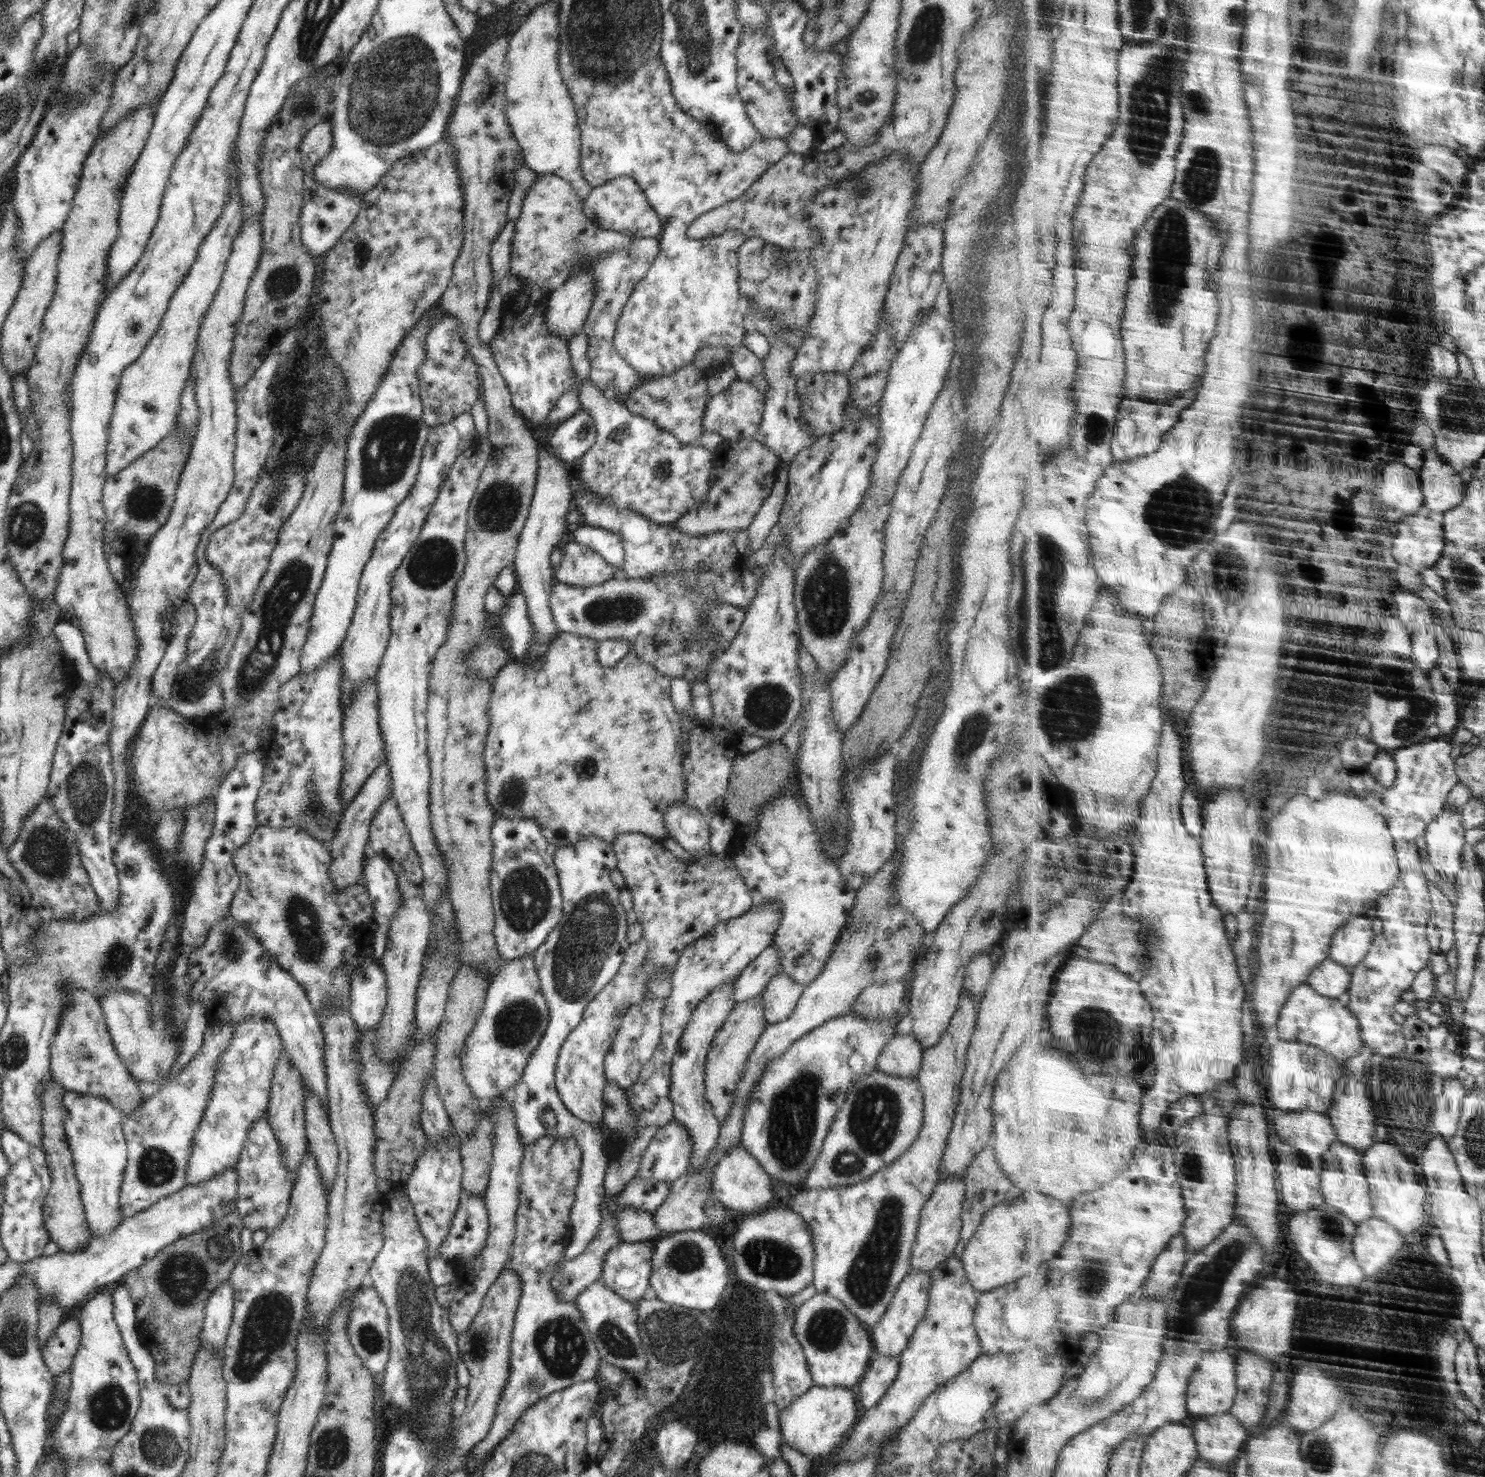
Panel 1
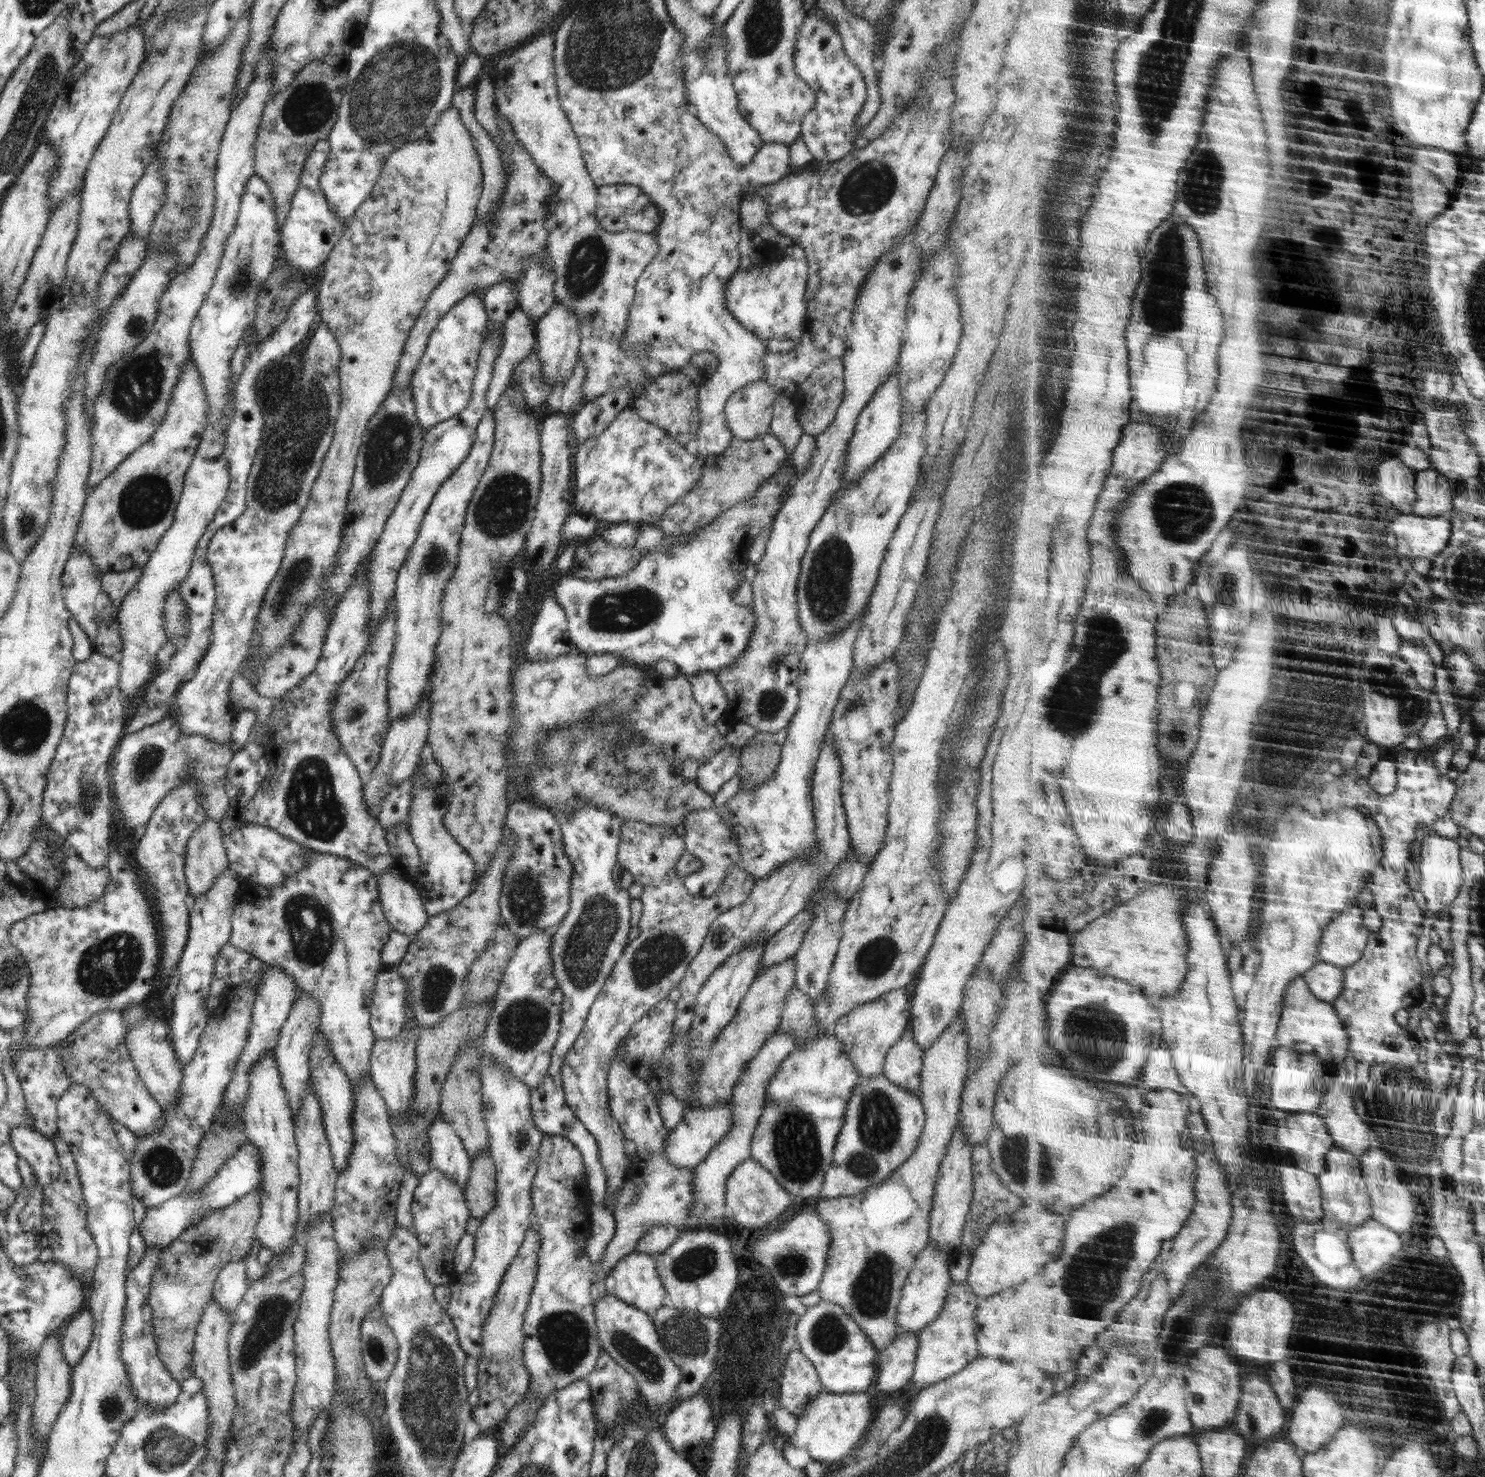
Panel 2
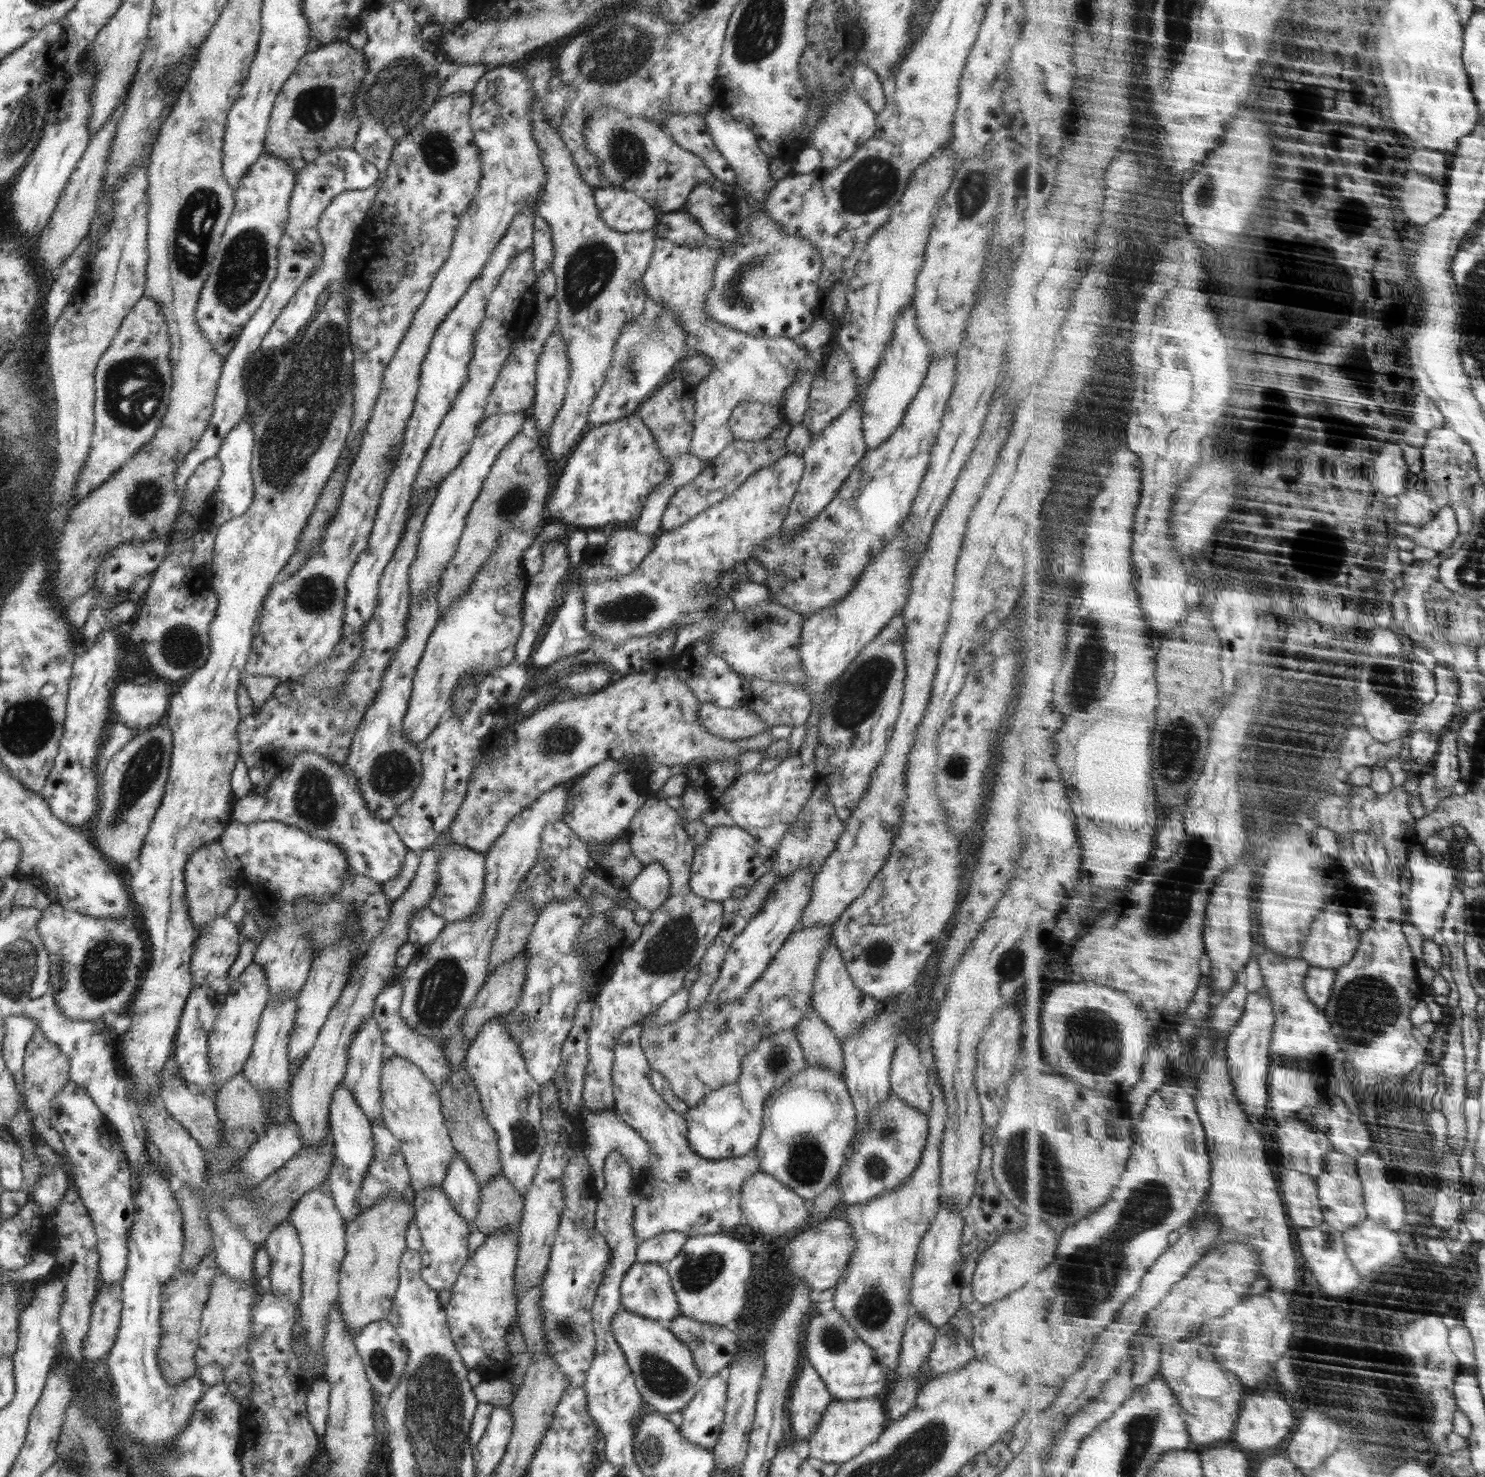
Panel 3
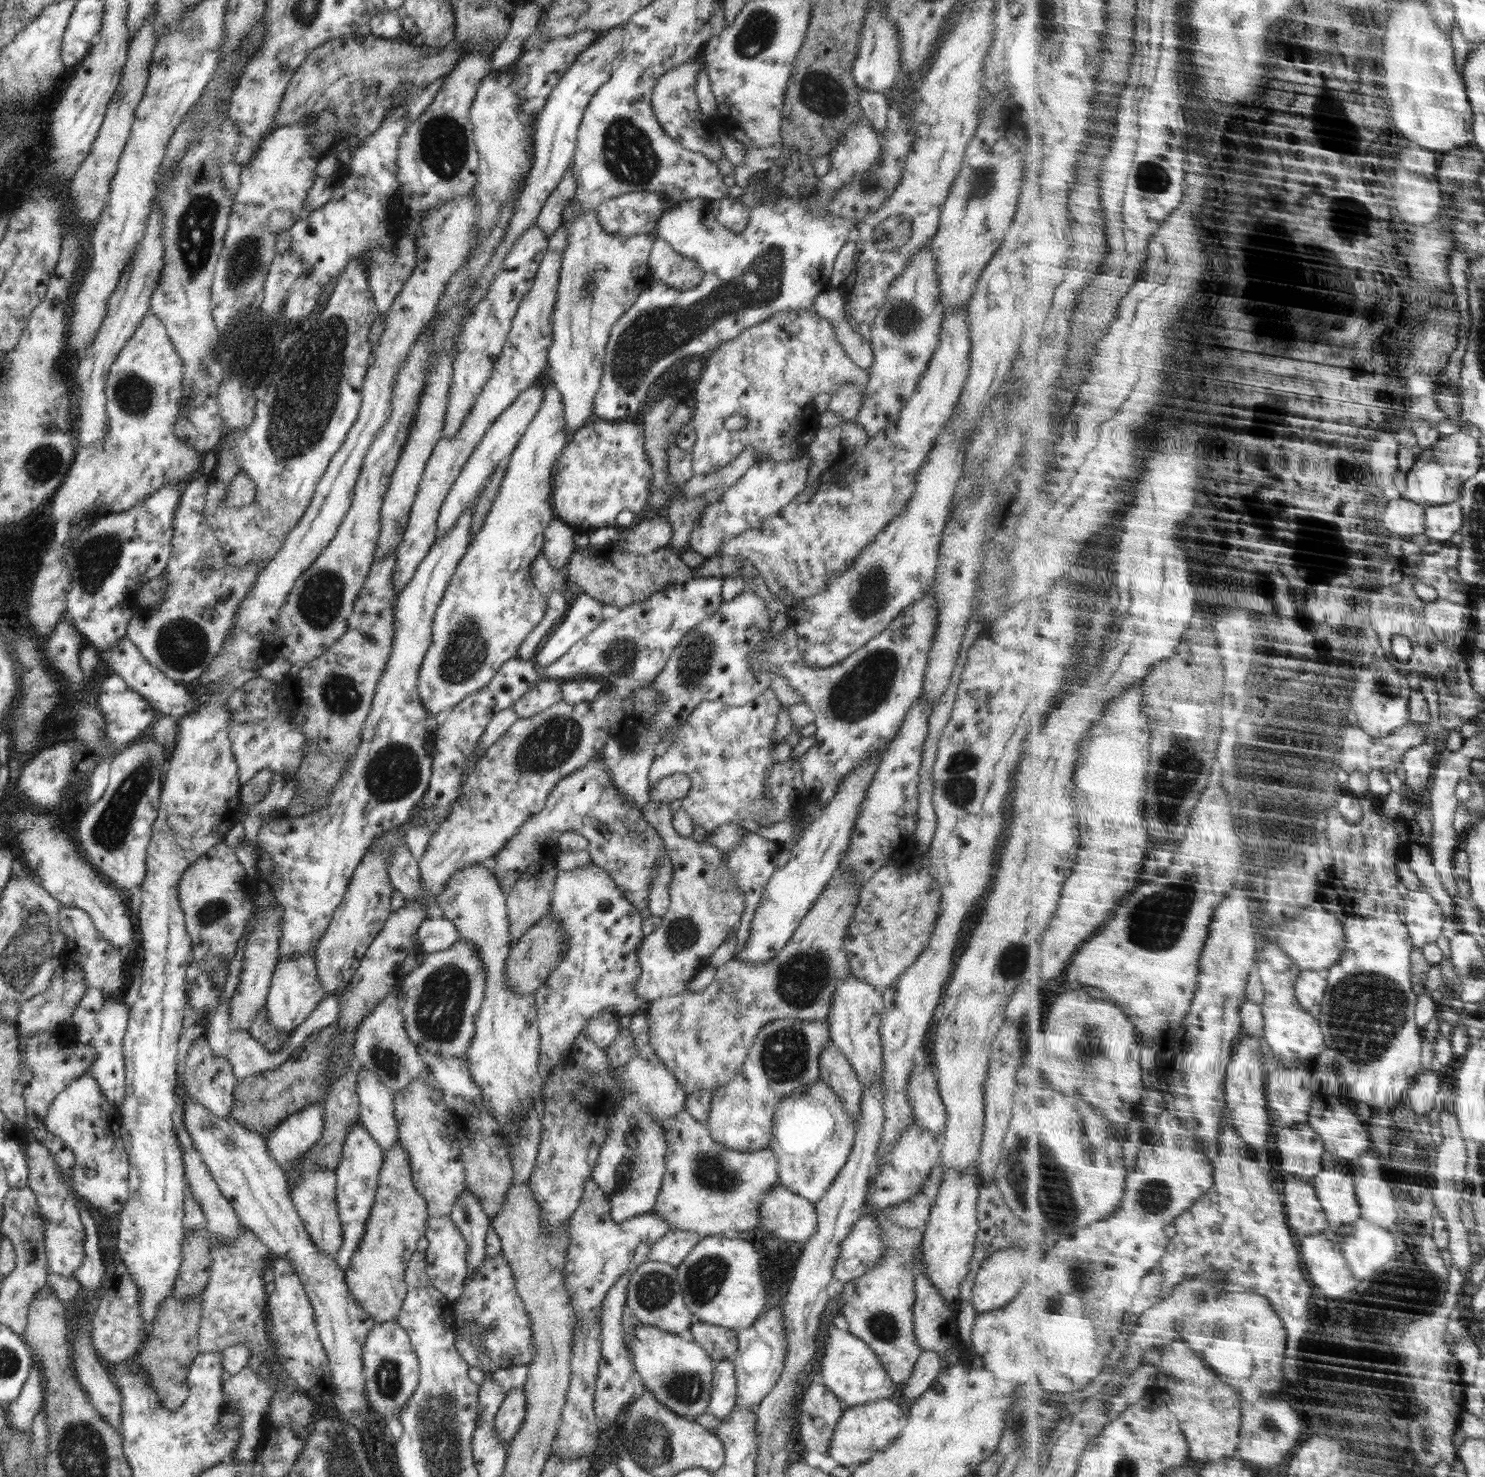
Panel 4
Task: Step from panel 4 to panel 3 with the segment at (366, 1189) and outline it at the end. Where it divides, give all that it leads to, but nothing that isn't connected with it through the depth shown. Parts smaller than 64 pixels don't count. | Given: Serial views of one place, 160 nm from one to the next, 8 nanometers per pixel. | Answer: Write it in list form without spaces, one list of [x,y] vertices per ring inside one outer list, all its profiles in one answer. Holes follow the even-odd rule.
[[[343,1083],[338,1086],[332,1096],[329,1126],[330,1136],[334,1143],[334,1166],[332,1166],[326,1182],[340,1216],[346,1223],[352,1222],[360,1216],[360,1212],[355,1206],[355,1196],[362,1186],[367,1169],[374,1162],[374,1131],[372,1131],[371,1122],[364,1116],[364,1112],[356,1104],[354,1096],[349,1094]]]

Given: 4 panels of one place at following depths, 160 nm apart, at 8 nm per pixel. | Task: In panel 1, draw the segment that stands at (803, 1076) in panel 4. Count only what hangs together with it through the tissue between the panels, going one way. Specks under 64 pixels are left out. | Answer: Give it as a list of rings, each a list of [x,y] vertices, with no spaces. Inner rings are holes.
[[[672,1120],[669,1124],[658,1127],[646,1152],[642,1154],[637,1181],[653,1178],[668,1184],[674,1182],[690,1165],[692,1150],[694,1142],[691,1142],[688,1129],[682,1127],[678,1121]]]

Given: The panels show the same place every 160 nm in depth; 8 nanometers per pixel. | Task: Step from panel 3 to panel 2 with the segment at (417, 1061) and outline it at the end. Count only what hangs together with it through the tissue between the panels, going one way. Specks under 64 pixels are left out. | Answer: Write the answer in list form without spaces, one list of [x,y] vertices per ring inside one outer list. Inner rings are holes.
[[[396,968],[378,971],[371,996],[370,1028],[376,1039],[399,1035],[407,1025],[406,983]]]

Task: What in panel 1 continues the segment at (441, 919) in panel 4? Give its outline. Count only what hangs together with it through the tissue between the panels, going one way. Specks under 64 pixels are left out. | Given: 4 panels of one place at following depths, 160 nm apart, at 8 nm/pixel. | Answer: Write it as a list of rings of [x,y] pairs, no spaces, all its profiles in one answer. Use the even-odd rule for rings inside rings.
[[[366,845],[363,876],[366,878],[365,886],[368,890],[368,896],[372,900],[372,907],[374,909],[372,915],[374,915],[376,922],[378,922],[378,916],[382,916],[382,914],[386,914],[388,918],[392,918],[401,905],[402,891],[398,889],[396,875],[387,863],[387,860]]]

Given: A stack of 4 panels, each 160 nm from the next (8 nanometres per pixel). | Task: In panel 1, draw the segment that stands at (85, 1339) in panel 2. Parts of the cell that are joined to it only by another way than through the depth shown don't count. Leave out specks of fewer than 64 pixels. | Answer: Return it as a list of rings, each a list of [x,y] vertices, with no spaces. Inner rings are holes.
[[[79,1318],[61,1322],[41,1348],[44,1365],[53,1375],[69,1371],[81,1337]]]

